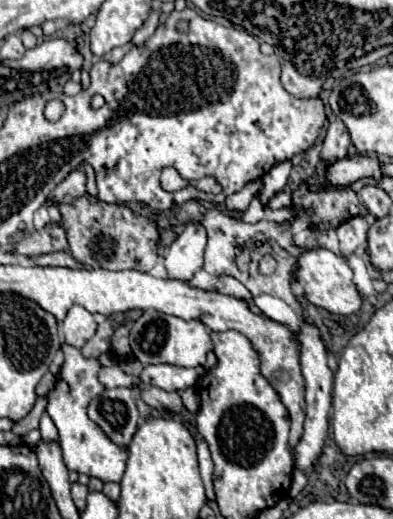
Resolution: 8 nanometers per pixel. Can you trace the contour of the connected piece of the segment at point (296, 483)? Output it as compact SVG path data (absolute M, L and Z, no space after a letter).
M296 470L294 476L292 476L292 488L290 488L290 498L296 498L304 486L308 484L308 474L304 470Z

